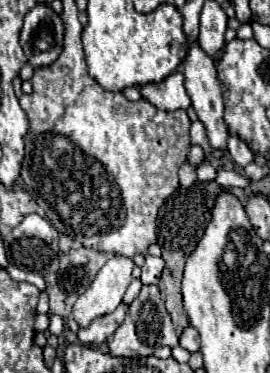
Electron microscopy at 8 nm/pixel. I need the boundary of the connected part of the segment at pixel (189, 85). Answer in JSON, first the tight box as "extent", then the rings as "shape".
{"extent":[184,39,228,149],"shape":[[[198,39],[192,41],[188,57],[184,59],[184,87],[188,97],[192,99],[192,107],[198,113],[198,119],[204,123],[206,133],[208,133],[208,141],[212,147],[216,149],[226,149],[226,139],[228,139],[228,127],[224,123],[224,97],[220,91],[220,83],[218,83],[218,73],[216,73],[216,65],[214,61],[202,51]]]}

